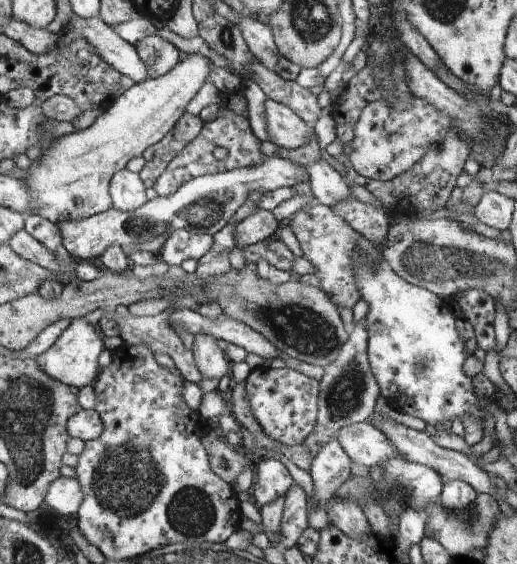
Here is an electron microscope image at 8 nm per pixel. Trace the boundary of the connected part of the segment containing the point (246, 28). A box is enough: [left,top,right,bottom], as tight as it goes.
[239,16,280,72]

